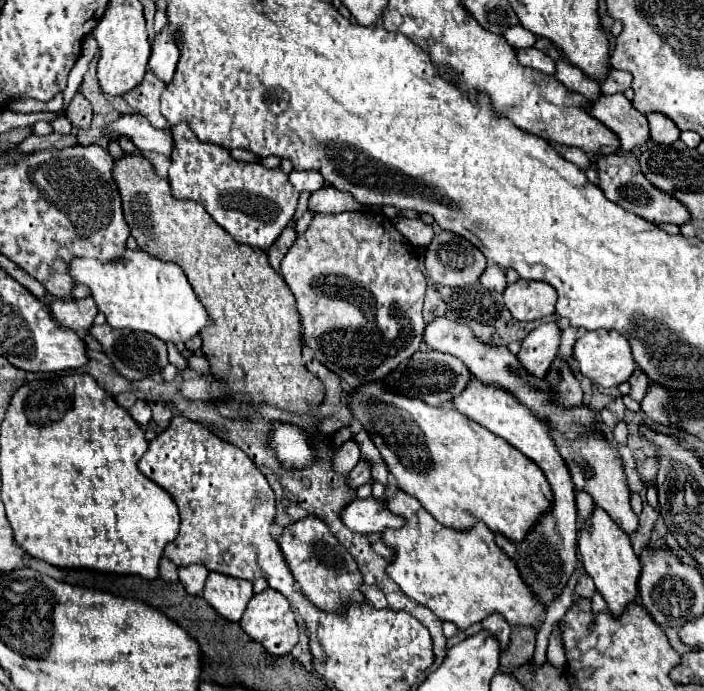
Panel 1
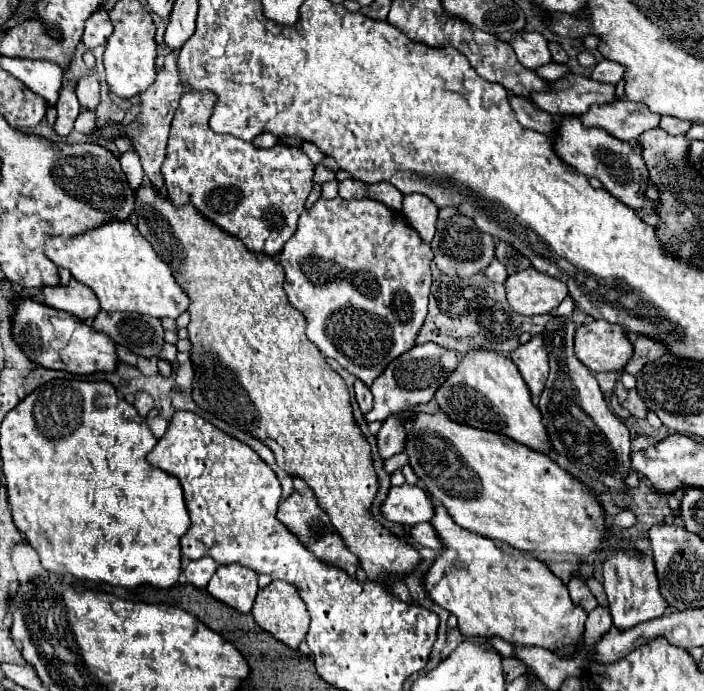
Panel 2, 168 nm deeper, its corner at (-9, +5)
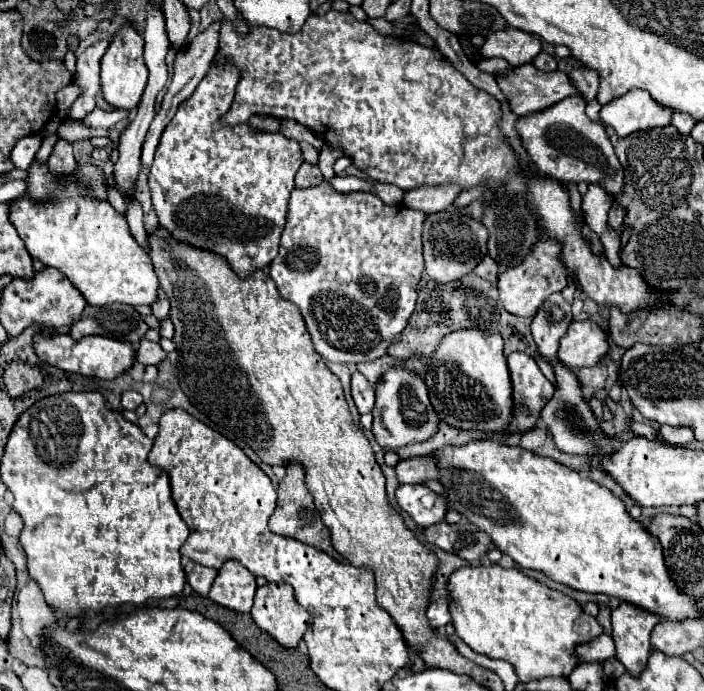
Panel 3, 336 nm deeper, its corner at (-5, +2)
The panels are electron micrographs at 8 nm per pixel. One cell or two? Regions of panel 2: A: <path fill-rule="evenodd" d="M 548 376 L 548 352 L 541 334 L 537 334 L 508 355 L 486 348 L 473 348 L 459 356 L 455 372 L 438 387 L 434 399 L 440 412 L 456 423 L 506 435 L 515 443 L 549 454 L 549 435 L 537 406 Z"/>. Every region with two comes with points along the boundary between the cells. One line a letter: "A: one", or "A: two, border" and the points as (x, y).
A: two, border (508, 354), (525, 382), (531, 399), (536, 404)

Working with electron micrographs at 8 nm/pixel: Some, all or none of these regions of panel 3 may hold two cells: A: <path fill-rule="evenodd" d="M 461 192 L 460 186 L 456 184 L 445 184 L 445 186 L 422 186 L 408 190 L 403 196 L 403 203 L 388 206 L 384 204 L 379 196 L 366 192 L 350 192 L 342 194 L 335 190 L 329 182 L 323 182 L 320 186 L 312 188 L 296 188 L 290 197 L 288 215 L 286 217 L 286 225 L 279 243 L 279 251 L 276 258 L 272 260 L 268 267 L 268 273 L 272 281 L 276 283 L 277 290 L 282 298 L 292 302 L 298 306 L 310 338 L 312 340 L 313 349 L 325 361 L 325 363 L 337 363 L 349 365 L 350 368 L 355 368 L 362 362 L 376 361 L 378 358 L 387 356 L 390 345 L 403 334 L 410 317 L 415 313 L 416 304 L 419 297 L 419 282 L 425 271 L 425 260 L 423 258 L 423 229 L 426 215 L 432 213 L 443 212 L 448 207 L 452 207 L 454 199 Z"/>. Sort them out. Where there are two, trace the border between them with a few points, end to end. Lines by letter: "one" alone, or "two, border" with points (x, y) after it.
A: two, border (403, 202), (405, 205), (415, 208), (425, 215)

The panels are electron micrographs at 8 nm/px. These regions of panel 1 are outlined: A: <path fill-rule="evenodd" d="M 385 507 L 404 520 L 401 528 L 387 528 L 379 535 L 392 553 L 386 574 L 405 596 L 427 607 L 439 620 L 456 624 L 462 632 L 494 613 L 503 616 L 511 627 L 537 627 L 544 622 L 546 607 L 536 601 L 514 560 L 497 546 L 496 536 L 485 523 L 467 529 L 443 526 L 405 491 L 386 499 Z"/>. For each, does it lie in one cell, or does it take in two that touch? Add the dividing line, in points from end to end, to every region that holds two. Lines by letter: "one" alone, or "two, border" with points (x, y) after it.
A: one

